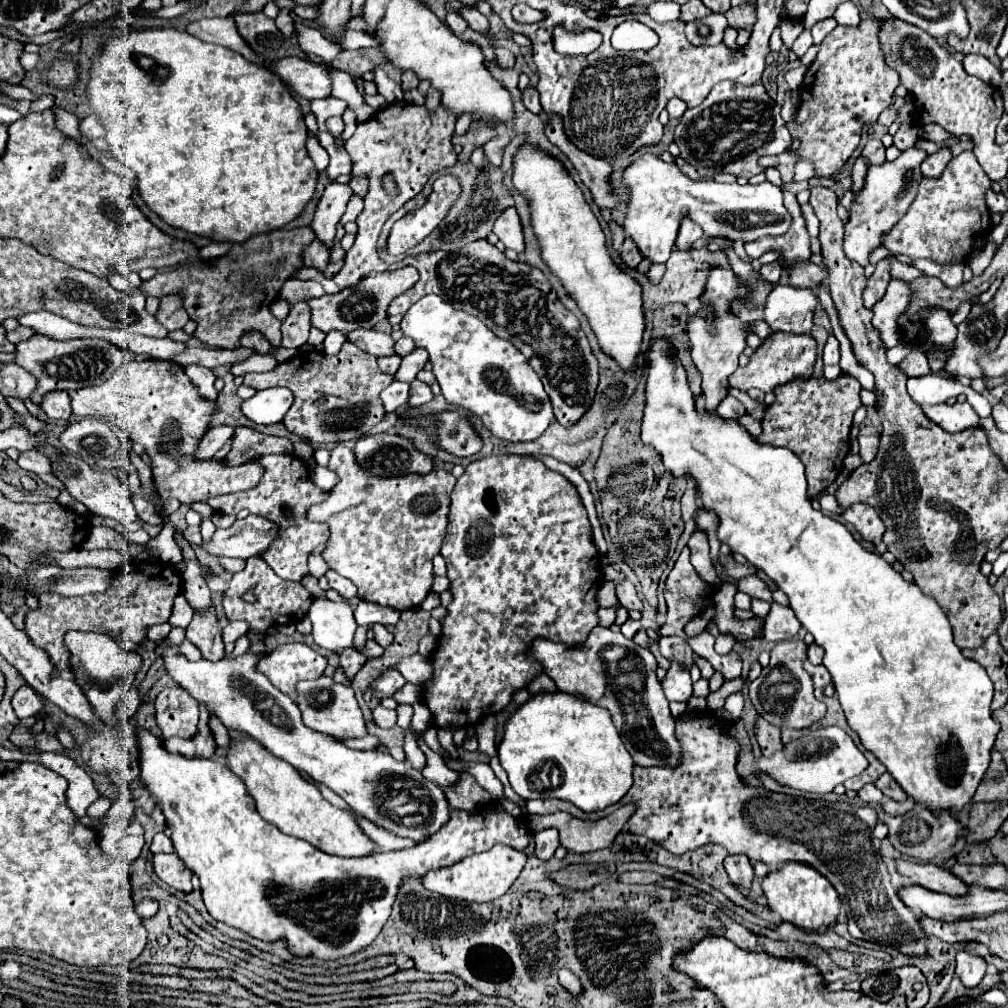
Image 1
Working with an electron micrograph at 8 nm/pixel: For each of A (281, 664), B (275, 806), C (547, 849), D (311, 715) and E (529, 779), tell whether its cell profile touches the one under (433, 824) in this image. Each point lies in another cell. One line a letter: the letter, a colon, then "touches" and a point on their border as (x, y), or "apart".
A: touches (270, 681)
B: touches (275, 756)
C: apart
D: touches (310, 726)
E: apart

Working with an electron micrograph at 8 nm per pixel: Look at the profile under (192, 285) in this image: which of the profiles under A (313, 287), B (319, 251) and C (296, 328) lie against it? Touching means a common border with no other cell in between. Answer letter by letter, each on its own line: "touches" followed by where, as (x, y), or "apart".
A: touches (282, 285)
B: touches (304, 247)
C: touches (281, 333)

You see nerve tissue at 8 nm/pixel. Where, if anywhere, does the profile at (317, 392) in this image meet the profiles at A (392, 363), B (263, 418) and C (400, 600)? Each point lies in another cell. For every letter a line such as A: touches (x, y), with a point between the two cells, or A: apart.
A: touches (381, 370)
B: touches (288, 390)
C: touches (343, 444)

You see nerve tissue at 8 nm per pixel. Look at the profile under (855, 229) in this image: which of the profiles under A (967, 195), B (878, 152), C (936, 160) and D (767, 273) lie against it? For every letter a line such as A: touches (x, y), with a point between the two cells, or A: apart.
A: touches (903, 214)
B: touches (878, 164)
C: touches (920, 165)
D: apart

